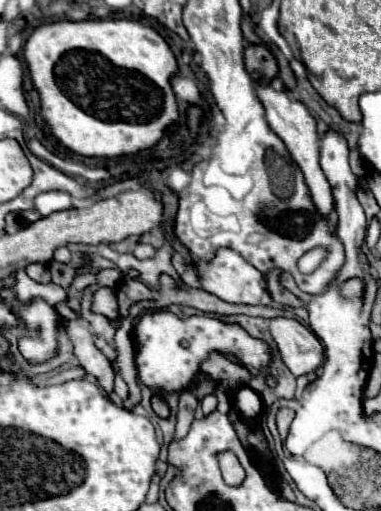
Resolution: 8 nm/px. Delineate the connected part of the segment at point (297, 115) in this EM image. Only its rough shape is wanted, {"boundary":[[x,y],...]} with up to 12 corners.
{"boundary":[[255,83],[269,127],[303,171],[317,213],[333,193],[319,167],[315,119],[303,103]]}

